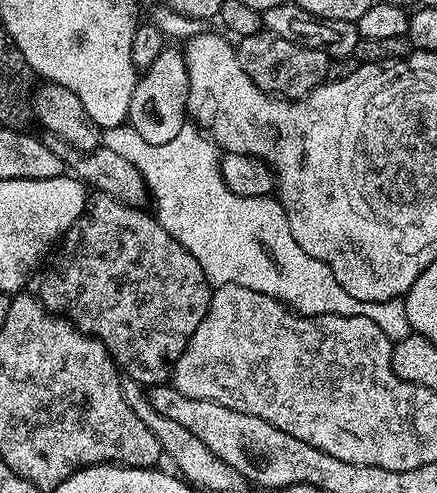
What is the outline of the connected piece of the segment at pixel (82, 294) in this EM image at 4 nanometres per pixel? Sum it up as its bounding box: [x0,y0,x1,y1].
[36,195,212,387]

